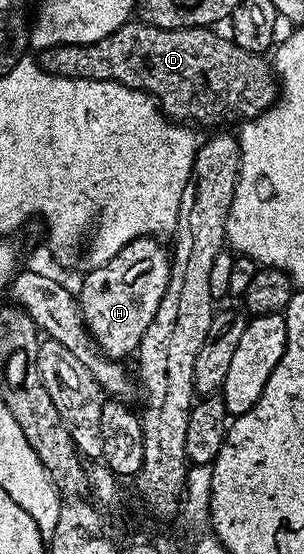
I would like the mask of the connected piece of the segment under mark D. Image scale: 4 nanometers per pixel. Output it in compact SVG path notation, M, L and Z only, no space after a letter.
M129 19L102 39L85 45L49 45L38 53L38 64L55 77L85 77L88 81L118 81L131 89L142 89L156 98L169 118L180 123L208 121L216 105L233 109L240 119L248 119L257 111L268 109L278 96L278 78L267 56L238 47L227 36L219 37L212 27L203 29L159 29L139 19Z

